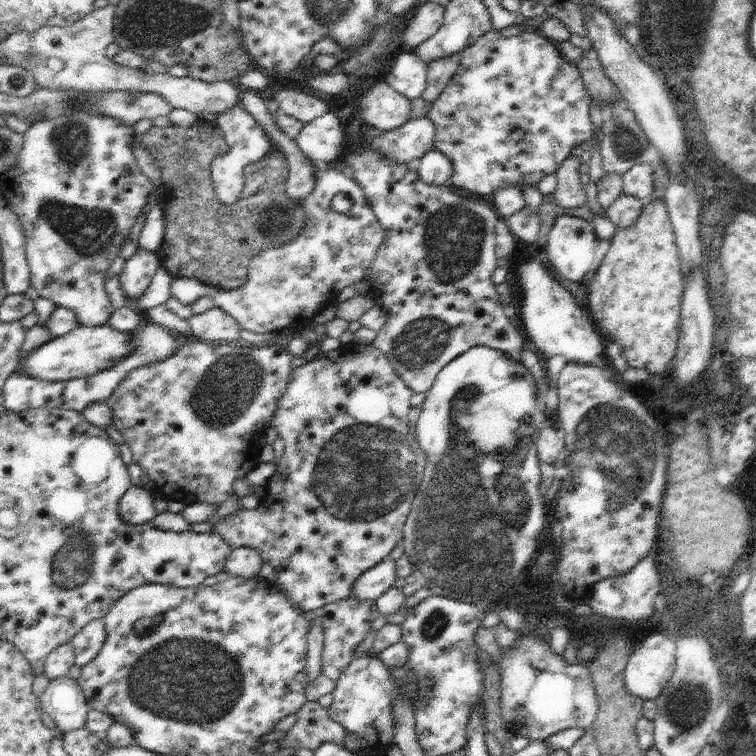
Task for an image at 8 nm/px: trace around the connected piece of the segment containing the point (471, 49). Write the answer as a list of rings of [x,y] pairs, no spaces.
[[[489,30],[471,46],[463,48],[459,58],[457,72],[427,112],[427,118],[435,124],[433,150],[441,152],[453,166],[449,188],[491,200],[493,190],[507,184],[517,184],[521,190],[525,186],[537,186],[541,176],[553,174],[571,156],[569,150],[575,144],[579,146],[591,140],[591,96],[581,82],[577,66],[565,62],[555,44],[537,36],[537,32],[519,32],[517,36],[501,38],[495,30]]]

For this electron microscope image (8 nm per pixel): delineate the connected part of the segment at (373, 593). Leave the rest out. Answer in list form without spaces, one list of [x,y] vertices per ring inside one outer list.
[[[383,560],[379,564],[375,564],[373,568],[369,568],[367,572],[363,572],[351,586],[349,586],[349,598],[355,600],[377,600],[383,592],[387,592],[389,586],[393,586],[395,580],[395,562],[391,560]]]

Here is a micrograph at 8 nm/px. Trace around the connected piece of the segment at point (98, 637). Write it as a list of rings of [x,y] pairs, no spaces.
[[[95,620],[75,640],[71,640],[71,646],[75,652],[75,666],[83,668],[85,664],[93,662],[95,656],[99,654],[101,646],[105,644],[105,636],[107,636],[105,634],[105,622]]]

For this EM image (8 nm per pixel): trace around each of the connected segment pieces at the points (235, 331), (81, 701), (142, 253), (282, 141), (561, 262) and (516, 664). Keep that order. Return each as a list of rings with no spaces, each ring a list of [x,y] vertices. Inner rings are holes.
[[[217,308],[201,316],[193,316],[189,320],[189,328],[191,328],[191,336],[199,338],[199,342],[205,344],[231,344],[239,340],[239,332],[241,332],[237,322]]]
[[[67,676],[51,680],[39,700],[41,710],[55,722],[55,728],[63,730],[63,734],[85,728],[89,708],[75,680]]]
[[[137,248],[121,266],[121,272],[119,272],[121,292],[125,292],[125,296],[131,300],[139,298],[159,268],[161,266],[155,252]]]
[[[245,90],[241,96],[241,108],[253,116],[253,120],[261,126],[261,130],[269,136],[269,140],[283,152],[285,162],[289,166],[289,174],[285,180],[283,196],[287,200],[301,202],[311,190],[313,190],[313,164],[299,152],[295,146],[295,140],[289,140],[273,122],[273,116],[267,110],[265,98],[259,92],[249,92]]]
[[[559,216],[549,234],[547,234],[547,242],[543,246],[545,254],[547,254],[547,264],[551,266],[553,270],[553,276],[555,280],[563,282],[563,280],[569,280],[569,282],[577,282],[577,284],[585,284],[587,278],[591,276],[591,264],[593,264],[593,258],[595,258],[595,252],[599,248],[599,238],[591,226],[589,220],[581,220],[581,218],[571,218],[571,216]]]
[[[521,634],[517,650],[503,656],[497,666],[501,674],[501,720],[513,734],[525,736],[529,742],[545,742],[549,736],[569,728],[591,728],[599,712],[599,698],[585,664],[569,666],[551,652],[549,644]]]

